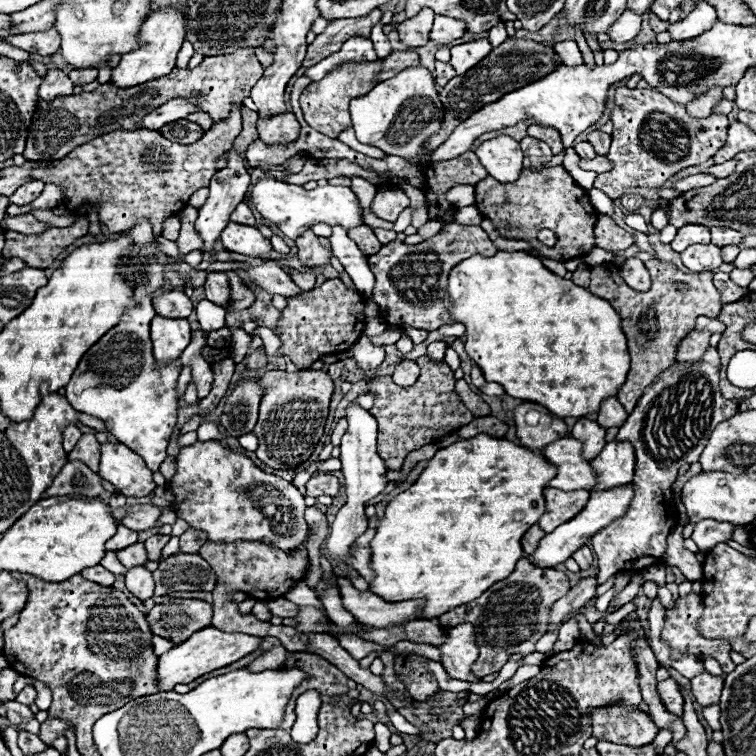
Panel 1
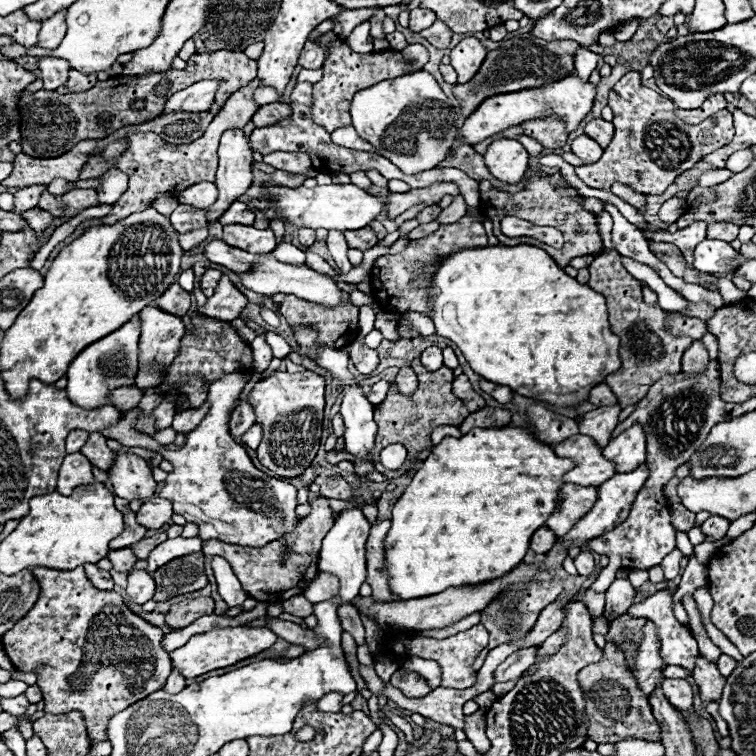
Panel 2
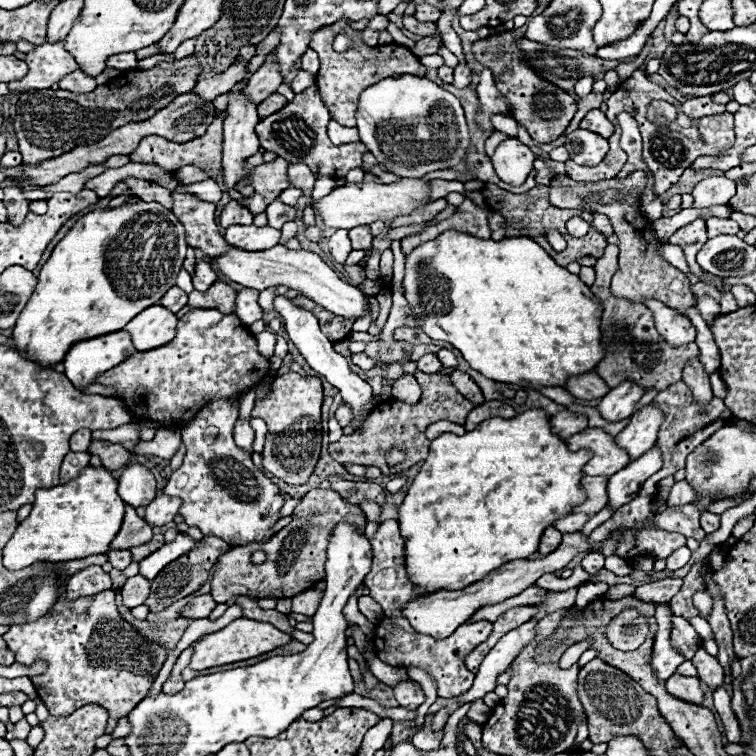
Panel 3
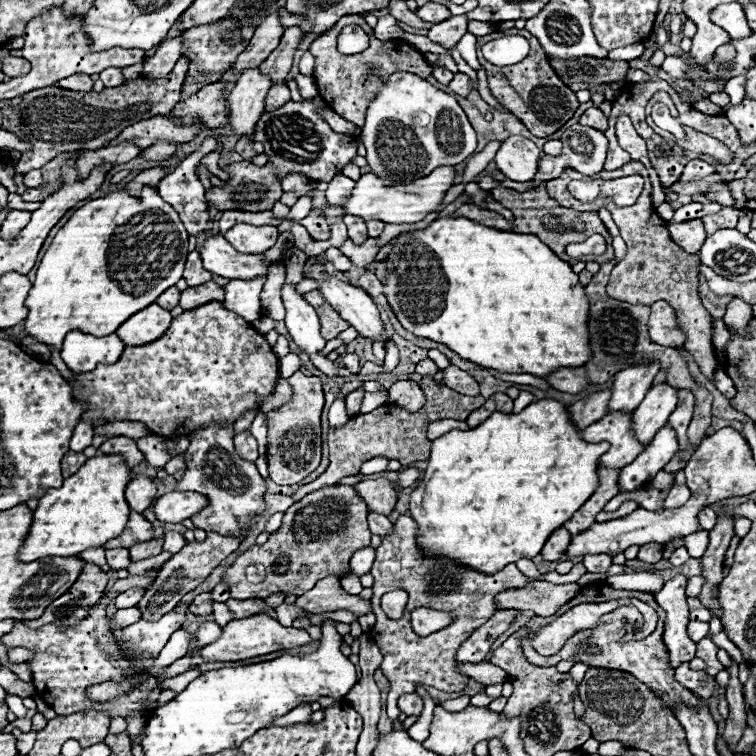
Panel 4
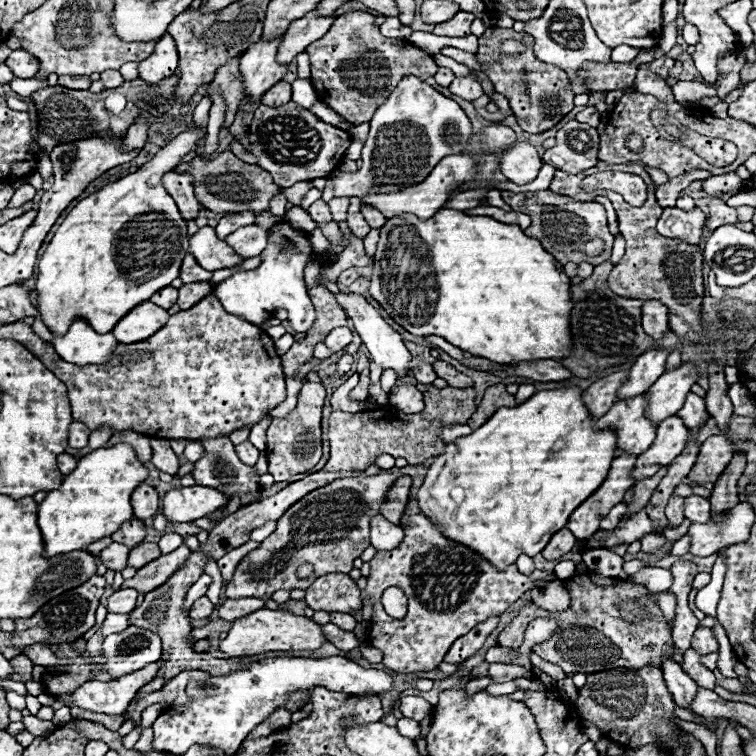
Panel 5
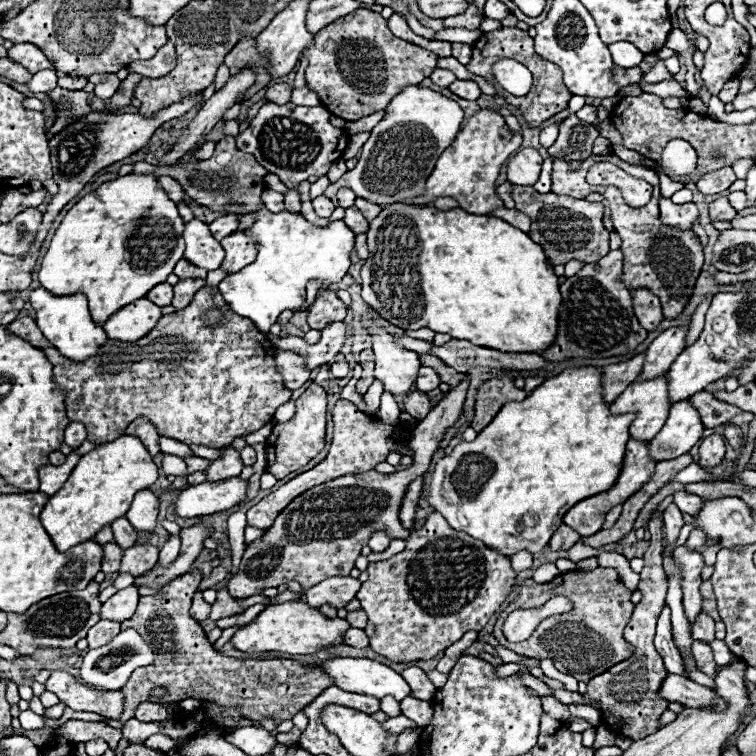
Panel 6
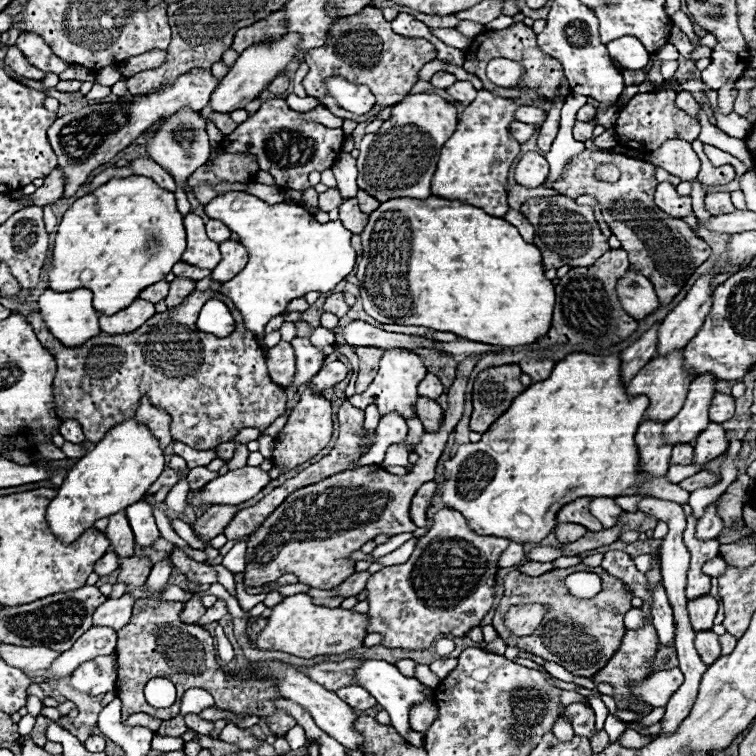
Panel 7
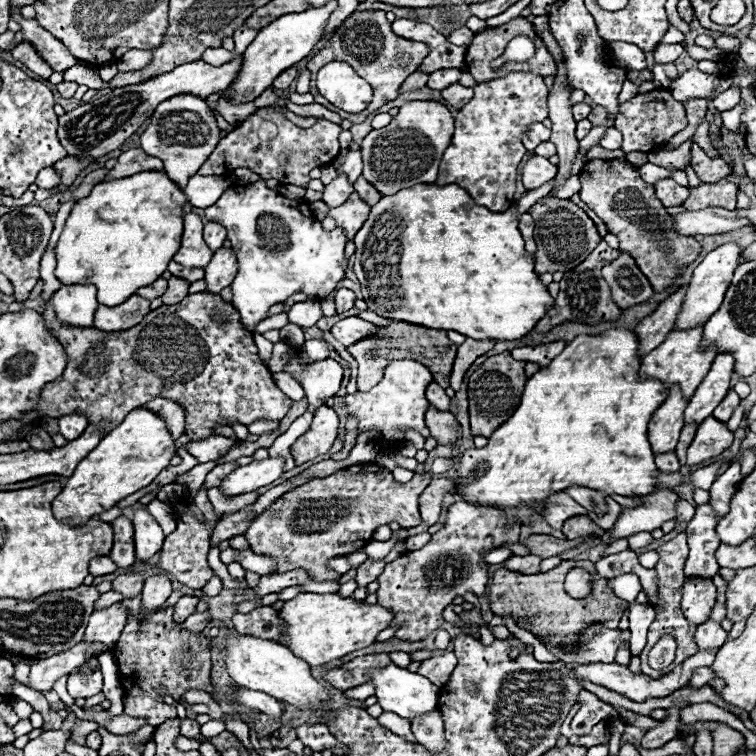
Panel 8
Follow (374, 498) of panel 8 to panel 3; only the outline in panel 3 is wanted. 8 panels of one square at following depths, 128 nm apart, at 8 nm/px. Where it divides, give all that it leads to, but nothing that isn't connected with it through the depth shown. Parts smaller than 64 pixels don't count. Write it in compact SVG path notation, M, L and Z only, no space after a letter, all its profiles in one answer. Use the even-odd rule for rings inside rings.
M314 488L310 490L300 504L294 508L294 520L284 526L278 534L274 534L264 544L246 544L232 546L226 554L222 554L216 562L216 570L212 574L212 596L218 604L226 602L234 596L252 596L252 598L292 598L298 592L312 588L316 582L324 580L324 562L326 548L336 524L348 522L360 534L364 534L366 514L360 506L350 504L338 492L330 488ZM264 550L266 562L252 564L252 554Z

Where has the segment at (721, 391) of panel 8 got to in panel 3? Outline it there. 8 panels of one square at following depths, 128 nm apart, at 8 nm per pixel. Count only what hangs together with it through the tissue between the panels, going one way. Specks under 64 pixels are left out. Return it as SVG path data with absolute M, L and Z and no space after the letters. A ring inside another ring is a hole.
M654 446L646 454L632 460L626 468L612 474L608 480L608 506L614 510L624 506L628 502L626 498L636 494L642 488L644 480L648 480L648 476L656 474L656 470L660 468L662 468L662 452L658 446Z

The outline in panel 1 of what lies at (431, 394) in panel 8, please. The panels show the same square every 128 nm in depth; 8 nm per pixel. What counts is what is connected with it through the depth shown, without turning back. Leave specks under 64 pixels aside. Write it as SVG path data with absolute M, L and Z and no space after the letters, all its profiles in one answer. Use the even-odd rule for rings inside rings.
M432 342L428 346L428 352L426 356L434 362L444 362L444 350L446 350L446 342Z

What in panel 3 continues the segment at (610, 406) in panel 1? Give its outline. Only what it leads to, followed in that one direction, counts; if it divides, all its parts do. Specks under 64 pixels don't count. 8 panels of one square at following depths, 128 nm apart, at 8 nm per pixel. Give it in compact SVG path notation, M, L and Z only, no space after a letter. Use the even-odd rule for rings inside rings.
M586 372L580 376L574 376L566 382L566 390L582 400L594 400L594 398L602 398L604 394L608 394L608 386L604 384L604 380L596 374L596 372Z

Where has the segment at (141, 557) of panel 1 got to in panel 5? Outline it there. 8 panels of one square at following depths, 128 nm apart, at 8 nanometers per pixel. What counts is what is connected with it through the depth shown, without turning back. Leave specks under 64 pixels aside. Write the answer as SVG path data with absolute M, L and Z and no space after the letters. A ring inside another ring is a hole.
M112 542L108 548L104 548L98 556L102 560L102 564L108 568L108 570L114 570L114 572L122 572L128 564L128 552L130 548L124 548L124 544L116 544Z

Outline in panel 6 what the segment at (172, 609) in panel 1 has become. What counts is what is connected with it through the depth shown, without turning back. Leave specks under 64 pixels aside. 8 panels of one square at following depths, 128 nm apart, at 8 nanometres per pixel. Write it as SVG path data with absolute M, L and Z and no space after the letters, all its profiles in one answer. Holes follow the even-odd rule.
M196 592L194 594L194 600L192 600L192 608L190 608L190 616L198 622L206 620L208 618L208 612L210 612L210 606L202 600L202 592Z

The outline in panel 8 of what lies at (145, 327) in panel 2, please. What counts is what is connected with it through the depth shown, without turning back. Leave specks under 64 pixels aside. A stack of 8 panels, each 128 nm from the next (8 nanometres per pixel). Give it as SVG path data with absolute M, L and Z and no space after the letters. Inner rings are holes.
M132 294L126 302L118 306L104 306L100 304L94 314L94 328L116 332L116 330L128 330L142 322L142 318L150 312L150 302L142 296Z

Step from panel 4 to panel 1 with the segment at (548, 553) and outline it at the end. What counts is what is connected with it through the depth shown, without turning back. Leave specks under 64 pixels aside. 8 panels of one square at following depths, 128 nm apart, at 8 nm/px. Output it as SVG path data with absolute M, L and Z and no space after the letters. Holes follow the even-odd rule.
M538 524L532 526L532 528L524 534L524 538L522 538L522 548L524 548L524 552L526 552L526 554L532 554L532 552L536 550L538 542L540 542L544 536L546 536L546 532L544 532Z

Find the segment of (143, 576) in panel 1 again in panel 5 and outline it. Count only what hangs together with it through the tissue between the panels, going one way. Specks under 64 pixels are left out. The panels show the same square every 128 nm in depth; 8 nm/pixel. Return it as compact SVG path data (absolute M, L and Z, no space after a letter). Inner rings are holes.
M124 588L114 592L108 598L106 608L108 612L132 612L136 608L136 598L138 598L138 592L134 588Z

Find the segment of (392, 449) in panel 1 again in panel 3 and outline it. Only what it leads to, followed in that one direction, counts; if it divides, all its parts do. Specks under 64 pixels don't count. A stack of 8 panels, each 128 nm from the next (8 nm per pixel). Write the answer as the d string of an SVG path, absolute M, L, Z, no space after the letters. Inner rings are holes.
M419 370L414 373L418 384L422 386L422 398L418 404L404 404L398 402L394 398L388 398L384 402L380 402L366 418L364 426L360 430L356 430L354 434L342 436L338 442L328 446L330 456L340 462L342 466L346 464L364 464L364 466L376 466L382 470L382 474L400 474L404 470L408 470L410 466L418 464L420 460L426 460L428 456L428 438L424 436L426 428L436 422L436 420L450 420L450 422L458 422L464 424L468 412L474 408L474 404L470 400L466 400L464 396L460 396L460 392L456 392L456 388L452 386L448 376L442 374L422 374ZM400 446L404 452L404 462L388 468L386 464L386 454L390 452L390 448Z

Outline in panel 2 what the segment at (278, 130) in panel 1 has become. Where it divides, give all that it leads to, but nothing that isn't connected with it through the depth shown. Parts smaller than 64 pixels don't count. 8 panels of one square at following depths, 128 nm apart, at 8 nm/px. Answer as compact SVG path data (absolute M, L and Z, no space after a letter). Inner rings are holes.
M272 102L272 104L266 104L266 106L260 106L252 118L254 126L270 126L270 124L276 124L284 118L288 118L288 112L290 112L290 106L284 104L284 102Z

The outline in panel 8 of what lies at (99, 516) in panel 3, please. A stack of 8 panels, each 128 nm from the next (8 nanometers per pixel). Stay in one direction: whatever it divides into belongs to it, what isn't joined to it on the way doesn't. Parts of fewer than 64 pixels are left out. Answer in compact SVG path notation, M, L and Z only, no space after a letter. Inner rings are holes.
M138 408L130 412L122 424L108 432L100 444L76 466L76 472L68 478L68 484L52 502L52 510L60 520L84 524L88 518L116 506L128 494L148 486L164 468L170 466L174 456L174 438L166 428L164 418L146 408Z

